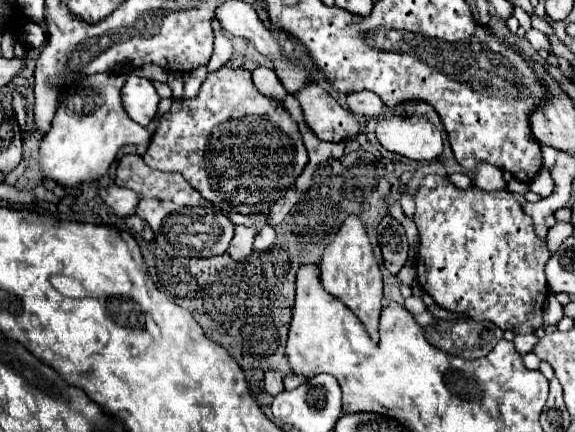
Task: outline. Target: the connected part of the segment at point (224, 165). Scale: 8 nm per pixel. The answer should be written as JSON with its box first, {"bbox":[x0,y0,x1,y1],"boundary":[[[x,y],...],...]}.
{"bbox":[144,65,308,215],"boundary":[[[226,65],[224,69],[208,73],[208,79],[202,83],[198,97],[176,99],[170,111],[160,117],[160,123],[152,135],[148,151],[144,153],[144,161],[146,165],[158,171],[182,173],[184,179],[196,191],[200,191],[204,199],[208,199],[210,203],[218,205],[224,211],[256,215],[268,213],[270,207],[278,199],[282,199],[290,187],[294,187],[298,175],[304,171],[308,163],[308,153],[304,149],[298,125],[290,119],[284,107],[278,101],[256,91],[250,71],[232,69]]]}

